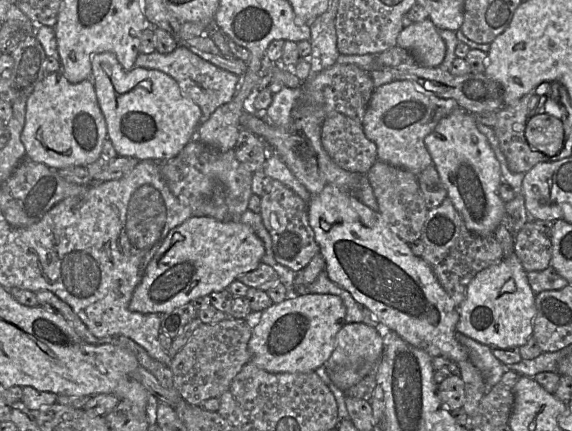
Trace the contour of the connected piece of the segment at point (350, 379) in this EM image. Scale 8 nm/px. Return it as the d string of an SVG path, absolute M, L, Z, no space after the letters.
M363 322L344 324L336 335L334 351L325 363L330 379L337 388L345 392L375 368L384 348L384 339L374 327Z

